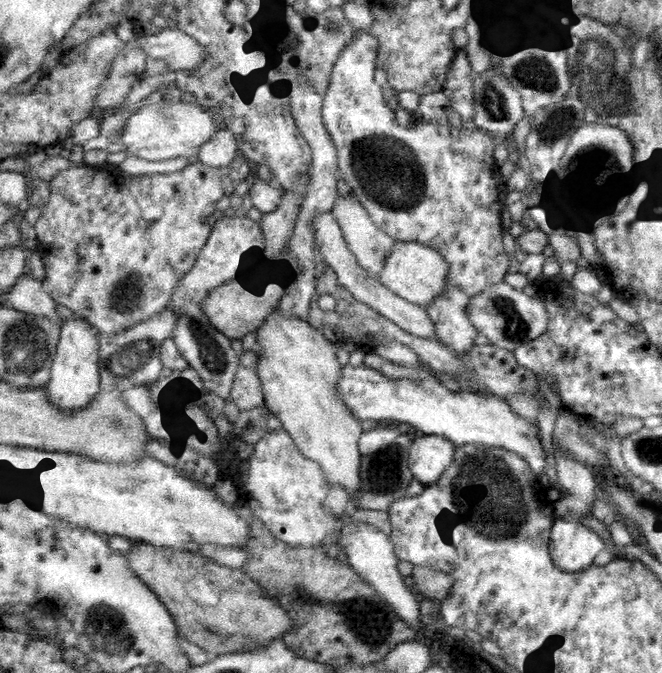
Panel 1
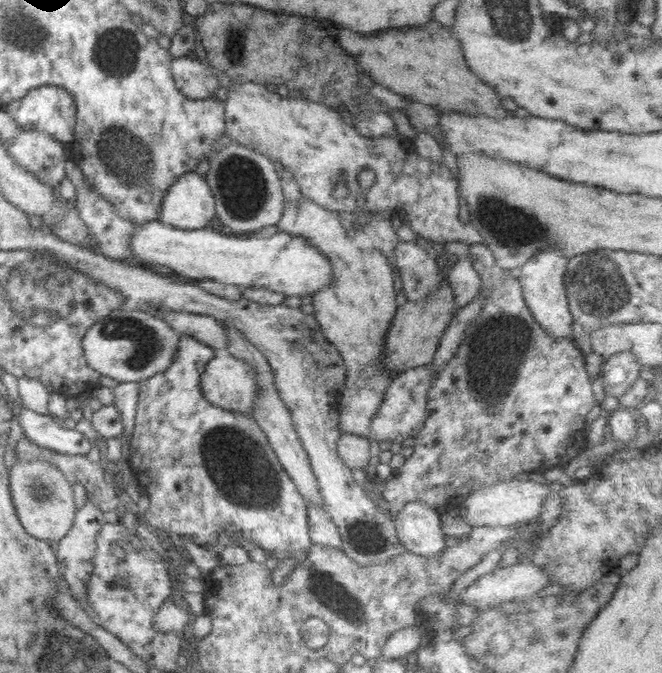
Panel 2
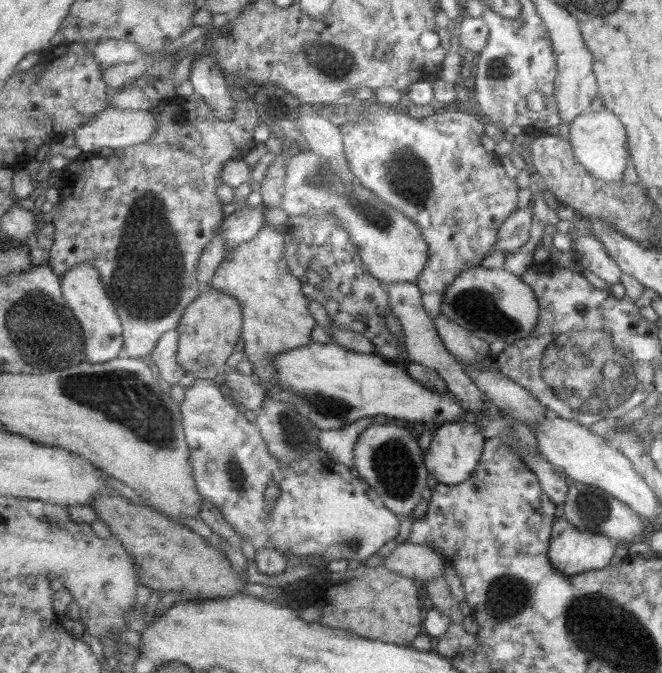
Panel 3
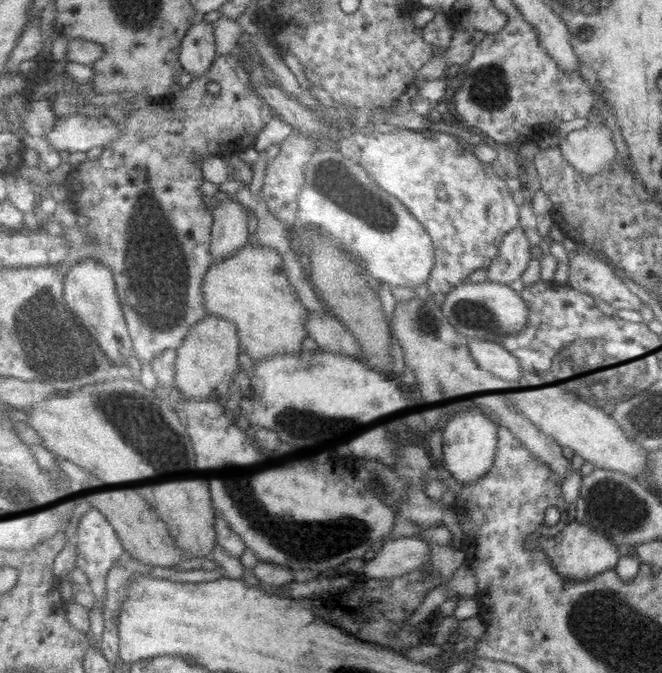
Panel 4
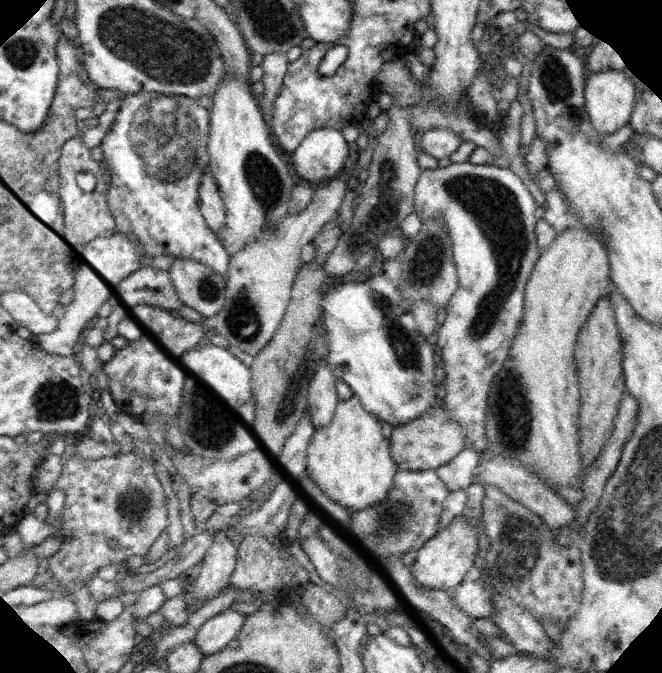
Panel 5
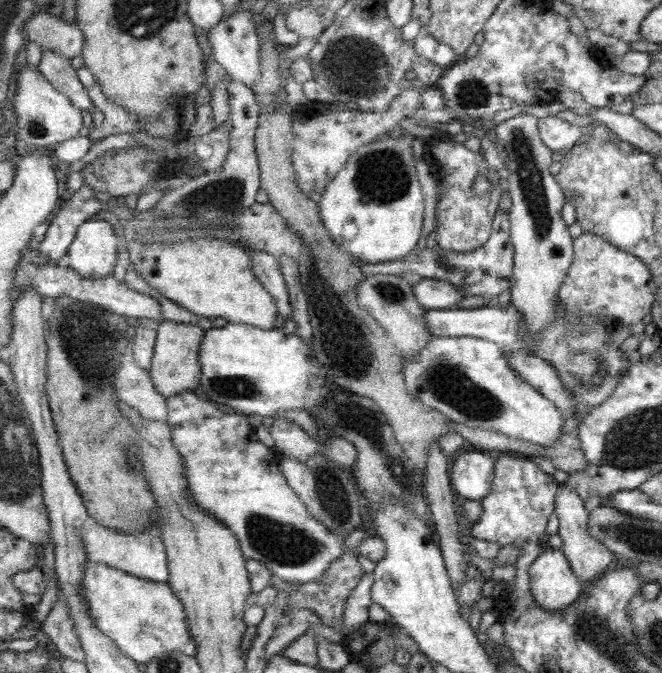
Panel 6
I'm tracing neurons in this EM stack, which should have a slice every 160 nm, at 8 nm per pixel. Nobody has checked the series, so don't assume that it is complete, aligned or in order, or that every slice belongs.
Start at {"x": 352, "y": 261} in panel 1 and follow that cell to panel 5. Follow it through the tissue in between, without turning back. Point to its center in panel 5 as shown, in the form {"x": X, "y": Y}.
{"x": 208, "y": 199}

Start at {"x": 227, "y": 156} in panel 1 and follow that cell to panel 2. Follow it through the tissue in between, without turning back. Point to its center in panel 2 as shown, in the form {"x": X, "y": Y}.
{"x": 417, "y": 527}

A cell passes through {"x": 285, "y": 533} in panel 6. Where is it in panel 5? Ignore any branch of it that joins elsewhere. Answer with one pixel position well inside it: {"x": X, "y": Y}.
{"x": 489, "y": 214}

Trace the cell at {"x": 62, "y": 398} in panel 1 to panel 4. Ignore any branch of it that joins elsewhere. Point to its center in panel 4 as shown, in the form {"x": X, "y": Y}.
{"x": 91, "y": 290}

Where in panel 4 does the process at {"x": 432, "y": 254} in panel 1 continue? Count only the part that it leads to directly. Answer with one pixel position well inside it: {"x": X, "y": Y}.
{"x": 383, "y": 233}

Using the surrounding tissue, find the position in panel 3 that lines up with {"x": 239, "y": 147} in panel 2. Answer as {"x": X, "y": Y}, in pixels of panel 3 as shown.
{"x": 390, "y": 504}

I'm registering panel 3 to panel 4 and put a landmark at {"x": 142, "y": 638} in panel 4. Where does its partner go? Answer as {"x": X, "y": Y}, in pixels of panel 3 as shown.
{"x": 150, "y": 652}

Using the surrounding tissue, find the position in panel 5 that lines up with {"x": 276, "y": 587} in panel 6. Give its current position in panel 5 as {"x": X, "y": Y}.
{"x": 541, "y": 200}

